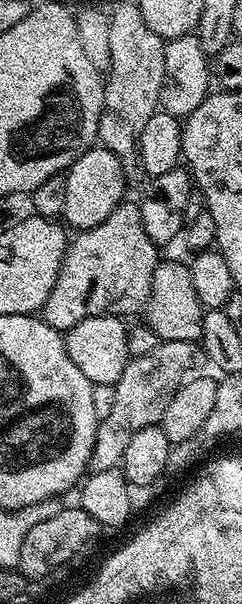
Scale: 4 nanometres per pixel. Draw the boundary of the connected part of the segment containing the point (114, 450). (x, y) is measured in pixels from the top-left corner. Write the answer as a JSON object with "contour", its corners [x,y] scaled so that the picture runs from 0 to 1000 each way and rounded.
{"contour":[[[698,563],[649,570],[632,583],[603,589],[566,589],[525,601],[517,616],[500,616],[500,629],[471,636],[467,677],[450,689],[409,694],[409,707],[393,717],[393,733],[376,750],[372,776],[467,778],[504,767],[517,740],[533,728],[583,709],[653,705],[674,697],[682,669],[731,649],[731,642],[764,642],[781,629],[814,629],[843,618],[847,594],[839,576],[822,566],[764,563]]]}

